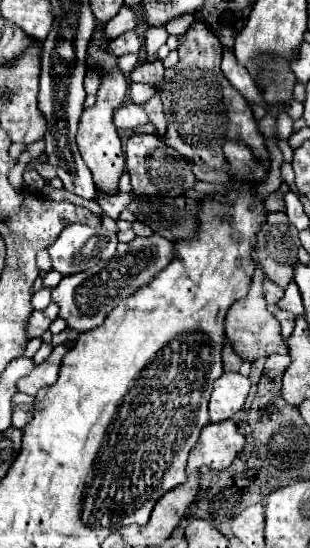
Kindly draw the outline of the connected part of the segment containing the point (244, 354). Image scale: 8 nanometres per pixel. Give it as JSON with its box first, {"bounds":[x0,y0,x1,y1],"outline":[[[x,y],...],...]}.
{"bounds":[226,262,288,360],"outline":[[[256,262],[256,270],[254,270],[252,284],[250,284],[250,290],[248,290],[246,298],[234,302],[232,308],[226,314],[226,338],[234,346],[234,350],[240,354],[240,358],[244,358],[244,360],[258,360],[258,358],[270,356],[274,352],[278,352],[278,354],[288,352],[288,344],[280,336],[280,322],[266,308],[264,290],[262,290],[264,278],[266,278],[264,268]]]}

